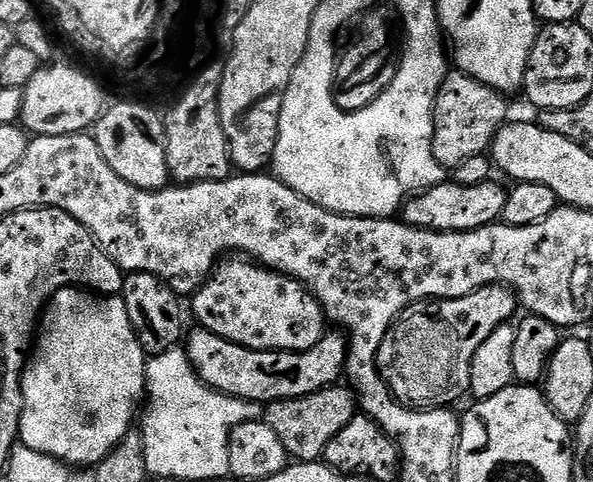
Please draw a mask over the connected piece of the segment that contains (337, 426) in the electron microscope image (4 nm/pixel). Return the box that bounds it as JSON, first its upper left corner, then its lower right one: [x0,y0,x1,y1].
[264,384,356,463]

